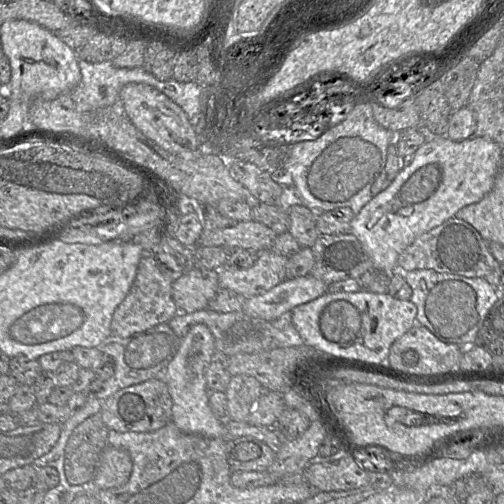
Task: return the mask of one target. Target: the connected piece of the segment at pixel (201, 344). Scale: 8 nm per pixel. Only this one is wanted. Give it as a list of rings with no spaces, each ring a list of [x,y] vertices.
[[[196,324],[182,337],[176,355],[163,373],[163,380],[168,385],[173,401],[172,423],[186,433],[209,438],[227,438],[225,423],[214,414],[207,396],[205,371],[214,358],[218,357],[211,331],[204,324]]]

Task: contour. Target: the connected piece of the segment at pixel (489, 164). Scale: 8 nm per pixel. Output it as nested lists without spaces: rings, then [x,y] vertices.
[[[447,136],[429,137],[392,183],[353,218],[350,233],[363,244],[374,269],[391,275],[399,271],[397,261],[400,254],[418,237],[453,218],[463,207],[480,202],[492,190],[501,165],[502,146],[491,139],[472,136],[463,141],[453,141]]]

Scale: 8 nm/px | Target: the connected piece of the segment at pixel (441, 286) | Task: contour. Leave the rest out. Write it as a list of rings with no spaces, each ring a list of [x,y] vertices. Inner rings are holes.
[[[430,269],[404,272],[412,289],[410,301],[417,307],[417,324],[429,329],[439,340],[457,344],[463,349],[477,343],[478,332],[500,294],[485,278],[468,278],[439,273]]]

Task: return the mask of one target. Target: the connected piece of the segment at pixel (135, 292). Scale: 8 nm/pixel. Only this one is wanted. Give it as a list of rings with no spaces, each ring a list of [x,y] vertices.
[[[143,249],[143,256],[139,261],[131,289],[113,313],[111,320],[113,337],[127,338],[158,324],[169,322],[178,313],[172,298],[172,282],[159,270],[151,249],[148,251]]]

